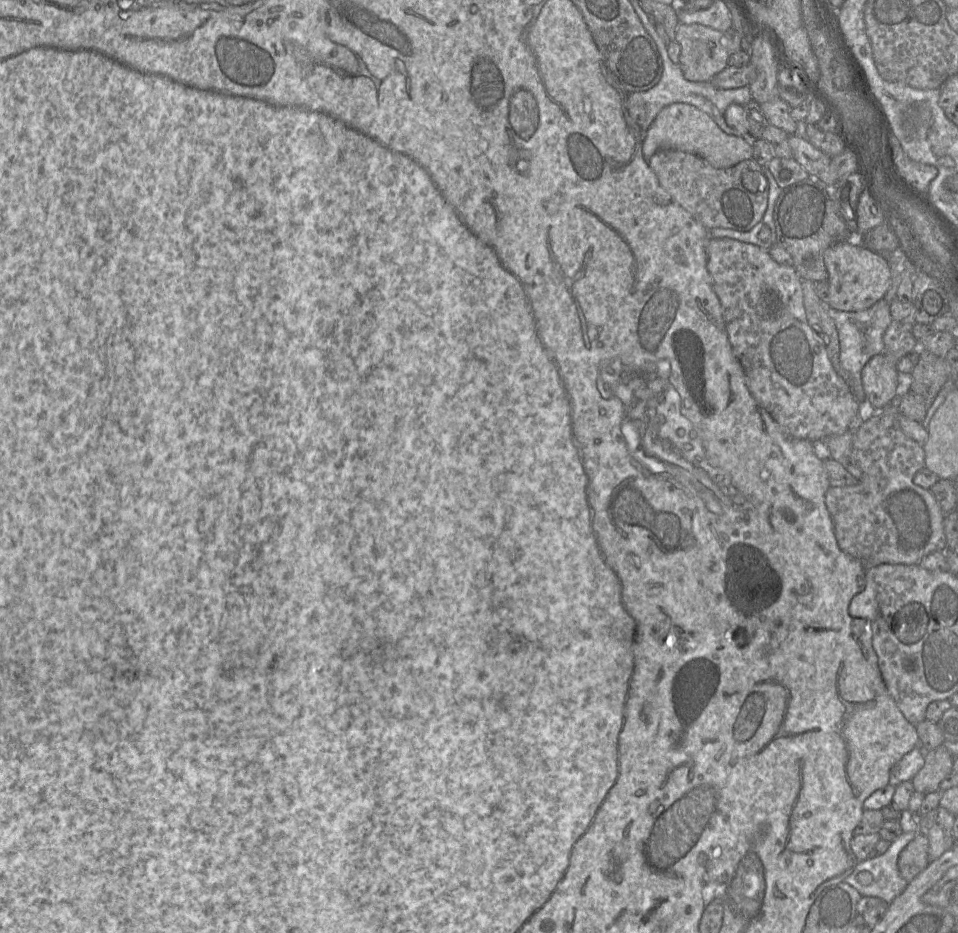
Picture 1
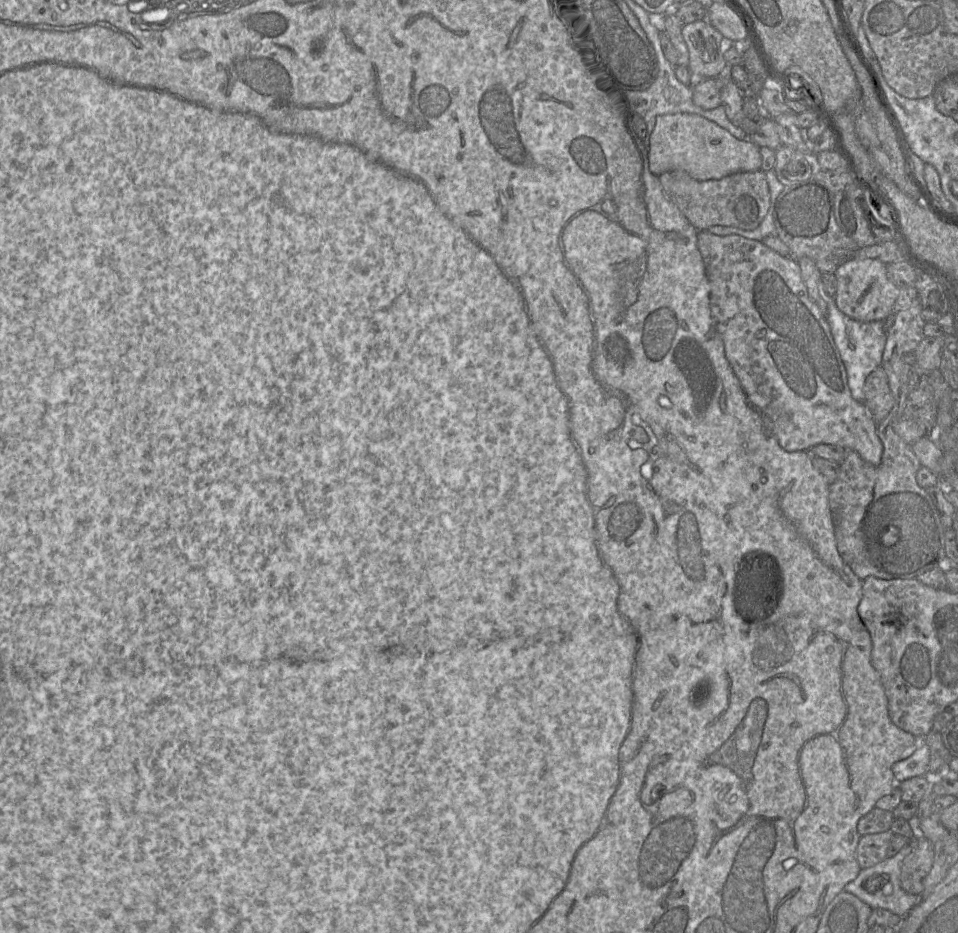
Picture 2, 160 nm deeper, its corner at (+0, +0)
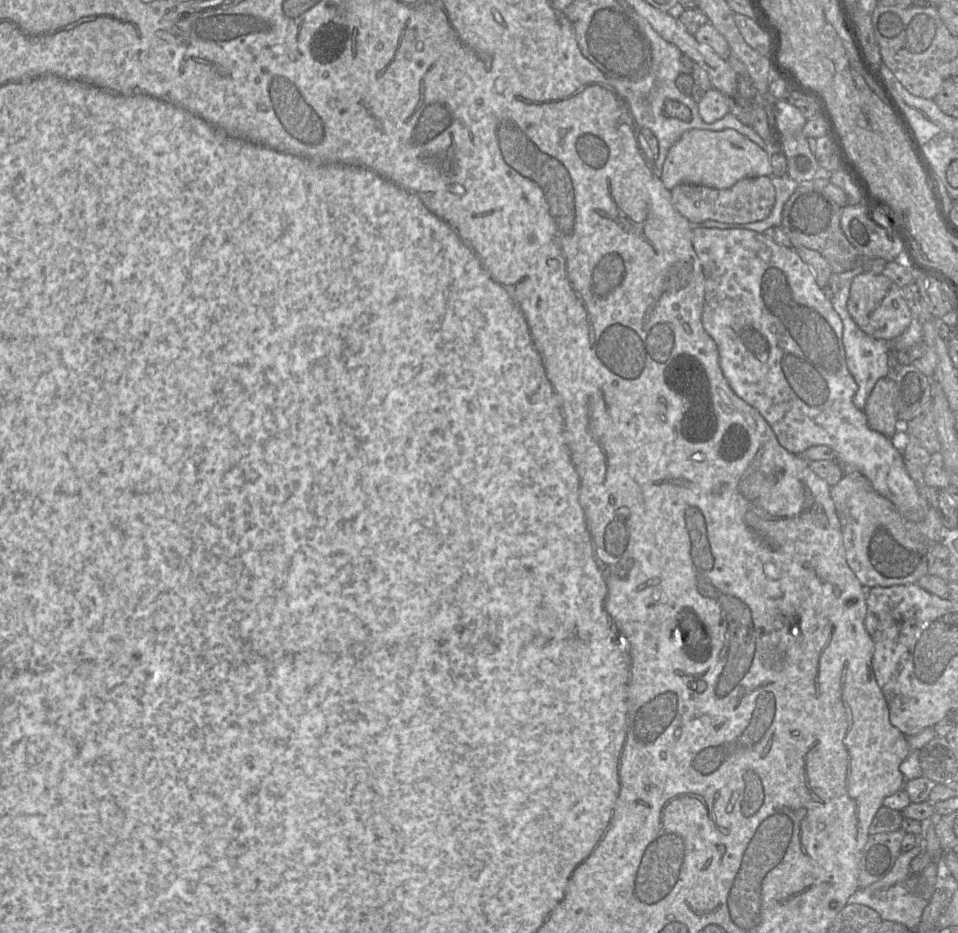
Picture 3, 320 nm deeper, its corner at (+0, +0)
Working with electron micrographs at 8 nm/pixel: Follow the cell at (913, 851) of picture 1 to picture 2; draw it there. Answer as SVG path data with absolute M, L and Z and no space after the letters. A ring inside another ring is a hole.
M923 837L911 839L908 844L912 849L901 865L900 886L909 894L922 896L923 880L933 865L933 843Z

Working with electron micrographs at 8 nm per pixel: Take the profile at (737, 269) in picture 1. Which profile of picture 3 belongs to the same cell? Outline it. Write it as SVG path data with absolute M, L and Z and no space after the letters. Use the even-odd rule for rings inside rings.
M693 227L693 248L701 262L705 280L703 326L717 344L720 366L732 390L746 403L758 410L773 430L779 444L786 451L793 455L799 455L812 446L829 446L835 452L836 461L843 472L860 472L868 479L872 488L892 502L905 518L915 522L923 521L931 506L928 500L921 496L914 480L908 474L902 453L894 447L889 438L872 430L868 426L864 411L853 404L853 397L857 392L858 386L846 364L842 340L843 324L838 313L834 310L832 302L826 298L822 288L817 285L814 272L810 266L800 258L794 248L777 244L763 233L746 229Z

